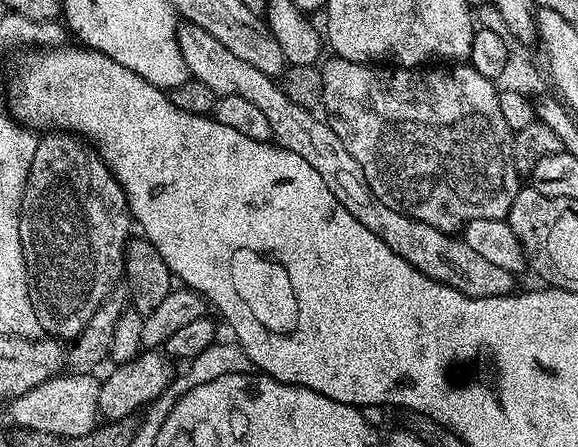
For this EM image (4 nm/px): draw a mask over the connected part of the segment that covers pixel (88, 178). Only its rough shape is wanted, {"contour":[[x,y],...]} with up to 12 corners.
{"contour":[[45,134],[20,202],[38,325],[75,341],[125,274],[126,193]]}

